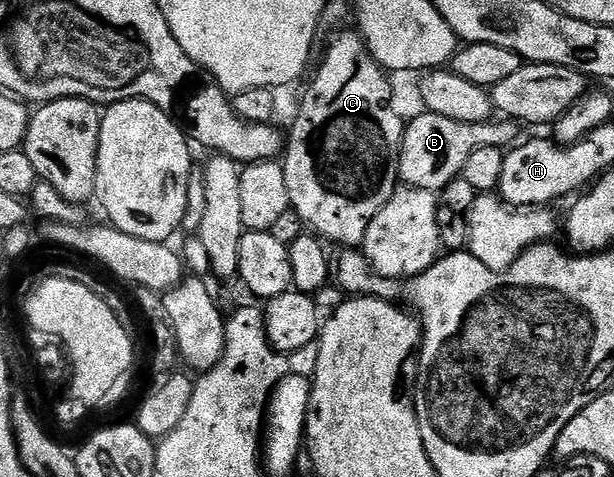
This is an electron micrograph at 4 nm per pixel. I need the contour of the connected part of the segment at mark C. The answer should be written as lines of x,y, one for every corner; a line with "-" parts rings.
339,31
331,38
331,46
323,53
323,62
319,65
319,70
315,73
315,78
311,82
306,83
302,90
302,101
300,103
300,114
297,119
289,127
289,136
285,141
285,152
281,157
281,164
285,171
285,187
289,187
289,199
291,200
291,208
297,211
297,215
301,215
304,226
312,234
318,235
324,242
332,241
335,245
347,245
343,247
359,247
362,246
365,239
365,231
369,231
369,223
377,215
377,211
381,207
385,207
385,203
389,203
389,199
395,193
399,180
399,152
403,146
403,131
405,128
404,118
399,118
395,114
395,109
391,106
391,85
387,82
388,74
373,59
373,55
369,51
369,47
364,43
358,32
343,33

